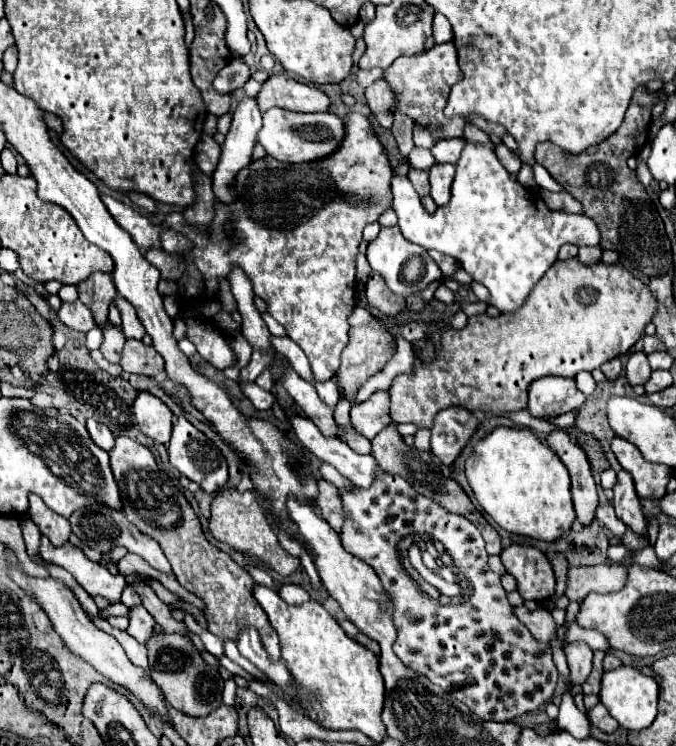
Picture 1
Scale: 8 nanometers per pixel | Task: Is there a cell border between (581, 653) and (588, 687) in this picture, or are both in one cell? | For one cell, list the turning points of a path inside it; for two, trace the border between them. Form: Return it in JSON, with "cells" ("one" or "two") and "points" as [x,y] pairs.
{"cells":"two","points":[[582,686],[582,684],[587,680],[589,673],[591,673],[592,671],[592,660],[594,657],[594,650]]}

